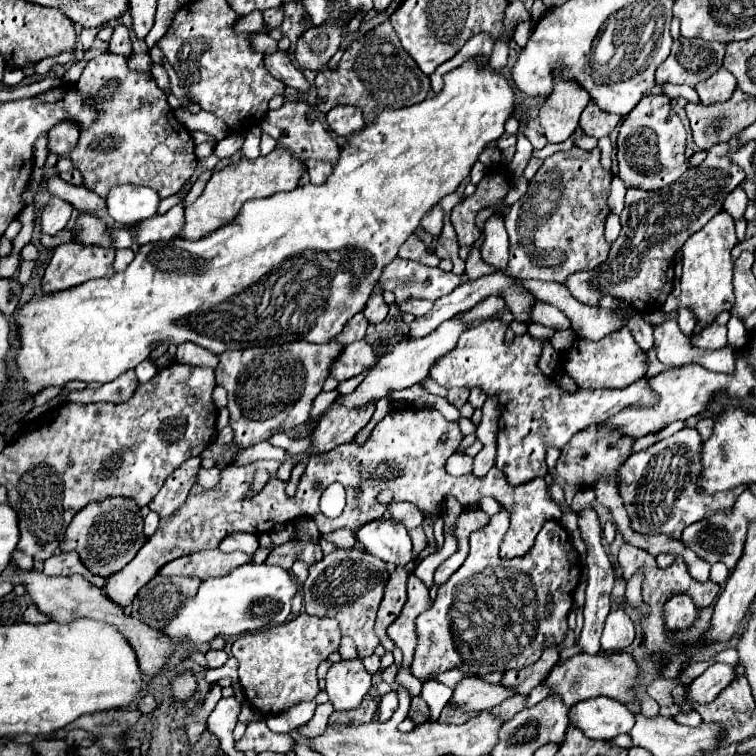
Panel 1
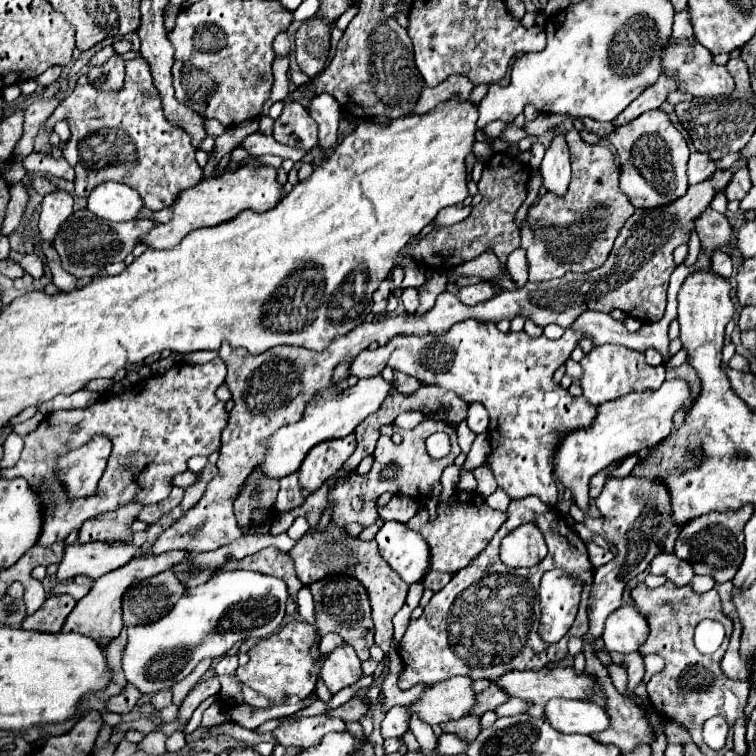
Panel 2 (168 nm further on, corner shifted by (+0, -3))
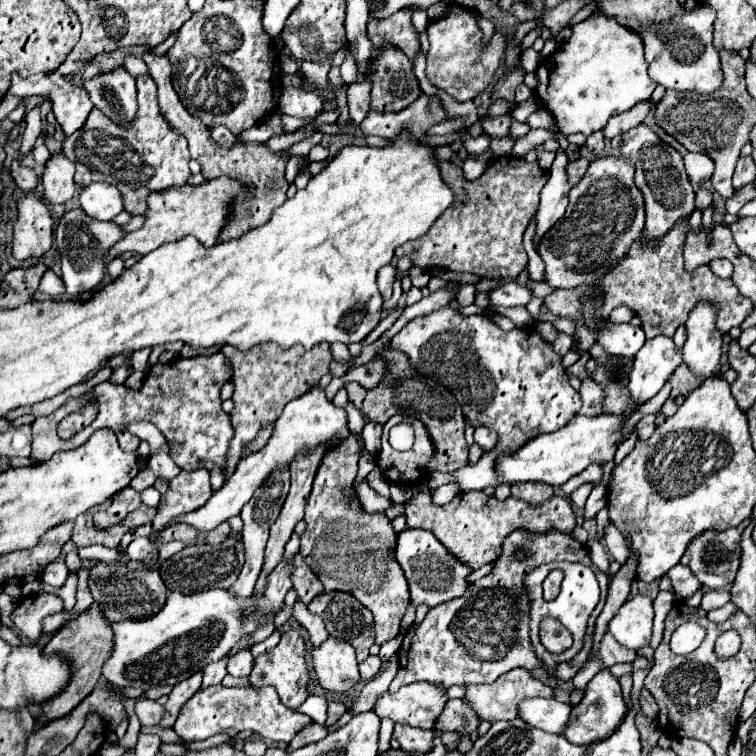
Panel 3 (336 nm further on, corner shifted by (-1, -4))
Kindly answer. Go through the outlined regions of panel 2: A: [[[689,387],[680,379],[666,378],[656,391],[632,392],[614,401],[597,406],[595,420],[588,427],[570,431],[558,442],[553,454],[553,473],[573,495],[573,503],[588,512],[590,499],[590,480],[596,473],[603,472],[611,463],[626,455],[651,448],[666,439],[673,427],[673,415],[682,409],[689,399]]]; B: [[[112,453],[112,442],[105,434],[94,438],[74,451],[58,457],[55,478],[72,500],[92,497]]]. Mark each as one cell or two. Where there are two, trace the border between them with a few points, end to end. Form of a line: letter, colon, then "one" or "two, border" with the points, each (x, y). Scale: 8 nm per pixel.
A: one
B: one

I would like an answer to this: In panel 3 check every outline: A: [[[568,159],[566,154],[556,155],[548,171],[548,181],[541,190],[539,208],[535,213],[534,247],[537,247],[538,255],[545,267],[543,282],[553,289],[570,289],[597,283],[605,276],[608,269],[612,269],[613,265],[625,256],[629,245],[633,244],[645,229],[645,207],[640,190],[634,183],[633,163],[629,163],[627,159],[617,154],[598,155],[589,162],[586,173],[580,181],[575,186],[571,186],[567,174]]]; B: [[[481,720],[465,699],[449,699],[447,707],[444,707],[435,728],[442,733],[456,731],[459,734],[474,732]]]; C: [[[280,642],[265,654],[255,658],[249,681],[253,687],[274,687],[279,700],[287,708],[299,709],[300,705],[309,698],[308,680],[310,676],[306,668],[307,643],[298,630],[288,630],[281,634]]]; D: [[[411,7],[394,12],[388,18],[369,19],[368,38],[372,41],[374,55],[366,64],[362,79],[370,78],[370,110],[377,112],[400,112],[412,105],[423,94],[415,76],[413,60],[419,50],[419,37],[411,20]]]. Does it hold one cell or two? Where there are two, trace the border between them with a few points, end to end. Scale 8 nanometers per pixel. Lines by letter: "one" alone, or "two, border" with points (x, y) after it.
A: two, border (572, 186), (568, 193), (568, 202), (563, 215), (539, 238), (537, 246)
B: one
C: one
D: two, border (374, 48), (385, 44), (392, 44), (397, 46), (412, 61)

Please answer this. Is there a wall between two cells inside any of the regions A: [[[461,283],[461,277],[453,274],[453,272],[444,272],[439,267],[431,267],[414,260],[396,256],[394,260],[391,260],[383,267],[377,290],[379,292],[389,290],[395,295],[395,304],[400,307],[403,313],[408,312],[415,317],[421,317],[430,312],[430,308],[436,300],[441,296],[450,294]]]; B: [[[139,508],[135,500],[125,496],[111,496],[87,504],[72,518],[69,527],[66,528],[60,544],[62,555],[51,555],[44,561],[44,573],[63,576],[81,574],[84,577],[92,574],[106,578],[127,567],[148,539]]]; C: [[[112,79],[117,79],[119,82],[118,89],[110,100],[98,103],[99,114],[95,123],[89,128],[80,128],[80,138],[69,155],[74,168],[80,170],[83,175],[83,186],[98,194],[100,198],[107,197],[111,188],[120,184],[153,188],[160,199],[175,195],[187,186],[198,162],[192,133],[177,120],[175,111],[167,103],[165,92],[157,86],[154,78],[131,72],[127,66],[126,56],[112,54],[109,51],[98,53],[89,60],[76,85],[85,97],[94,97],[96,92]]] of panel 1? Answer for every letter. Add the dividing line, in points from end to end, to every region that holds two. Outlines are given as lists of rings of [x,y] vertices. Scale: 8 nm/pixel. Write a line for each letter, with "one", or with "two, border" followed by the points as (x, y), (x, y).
A: two, border (432, 303), (426, 299), (411, 299), (400, 307)
B: two, border (62, 553), (74, 551), (89, 574)
C: one

